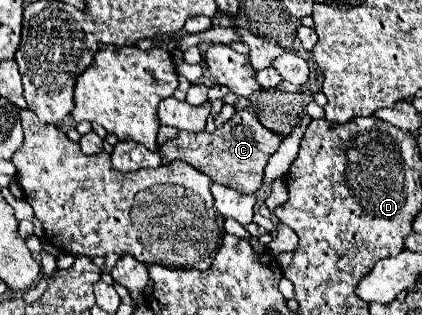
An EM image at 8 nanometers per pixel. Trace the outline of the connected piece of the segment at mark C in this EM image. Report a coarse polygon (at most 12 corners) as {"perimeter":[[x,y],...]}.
{"perimeter":[[249,111],[159,147],[239,193],[261,187],[279,133]]}

